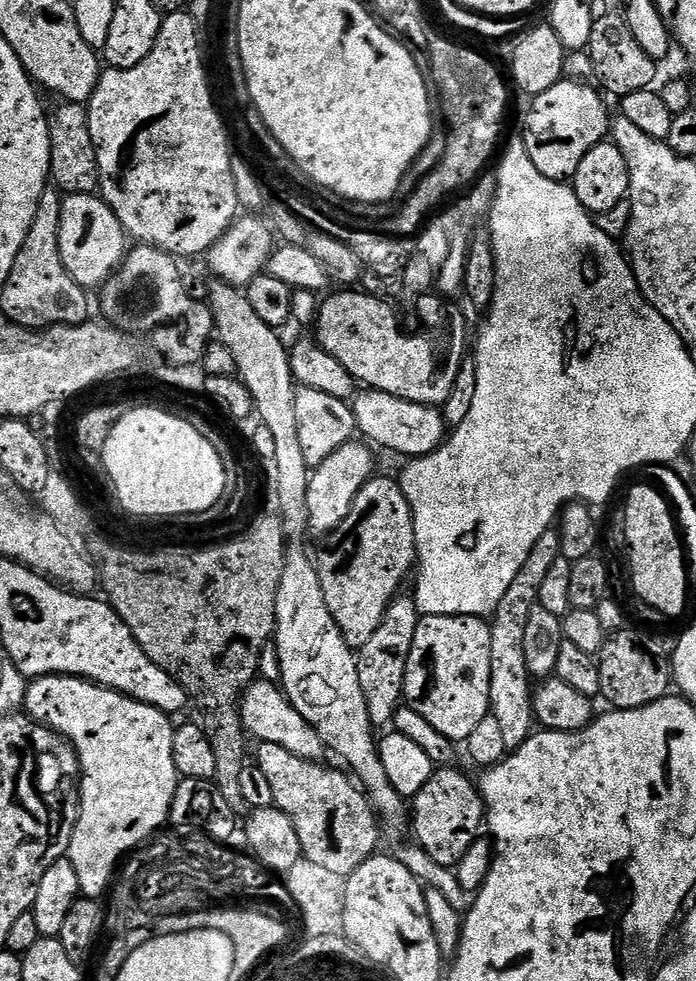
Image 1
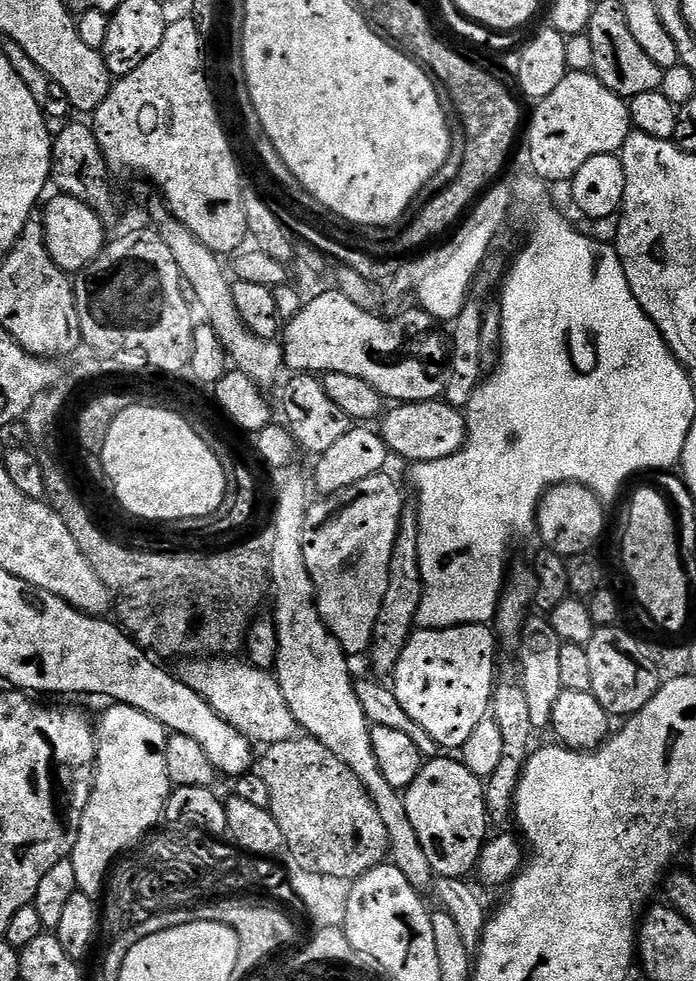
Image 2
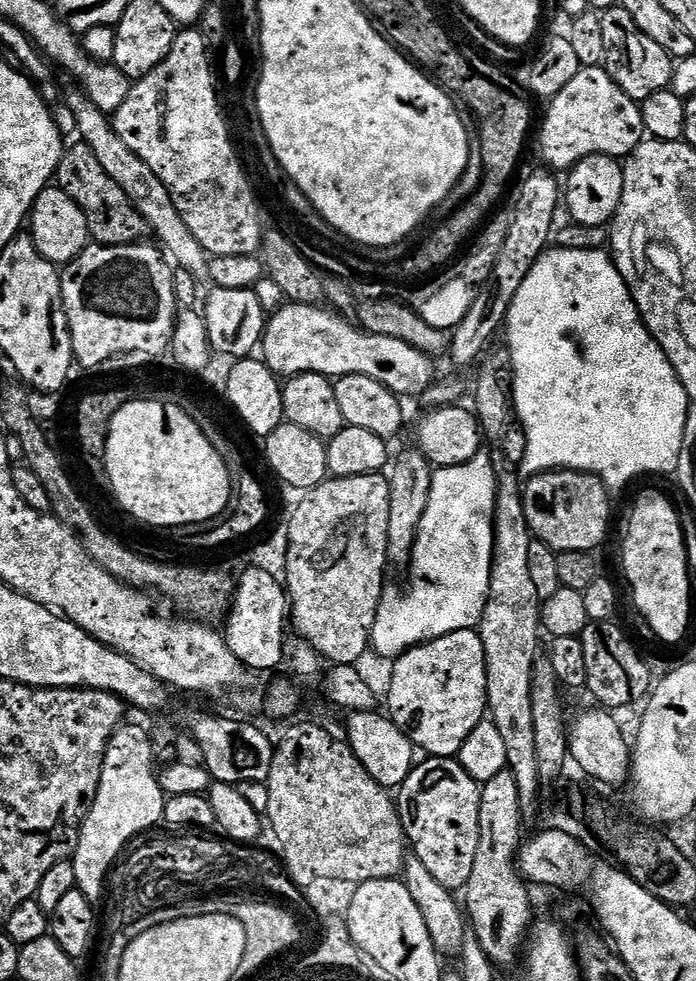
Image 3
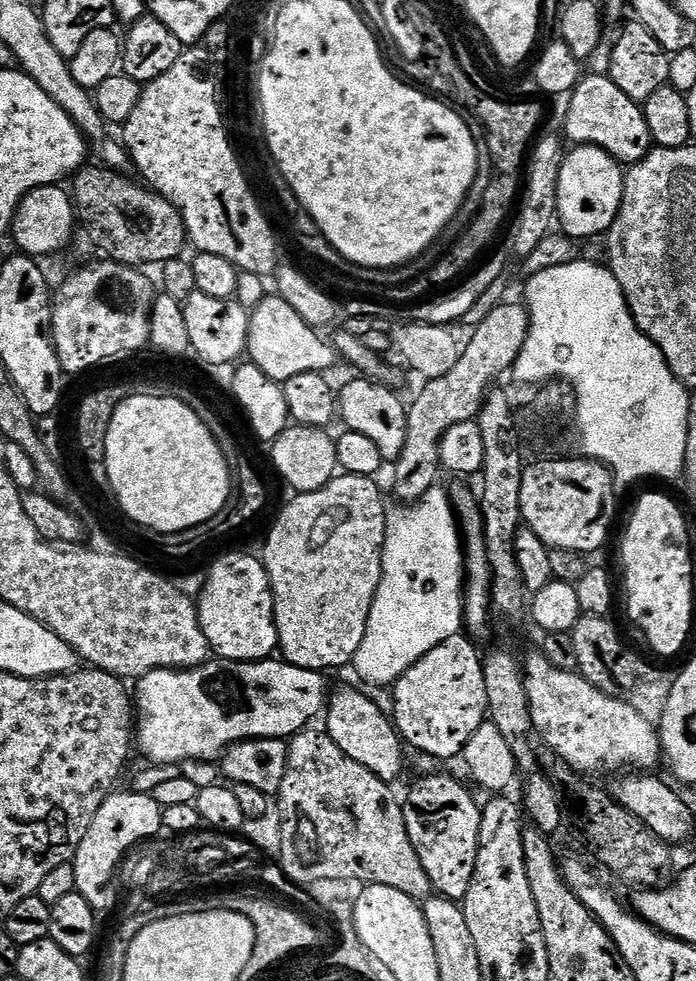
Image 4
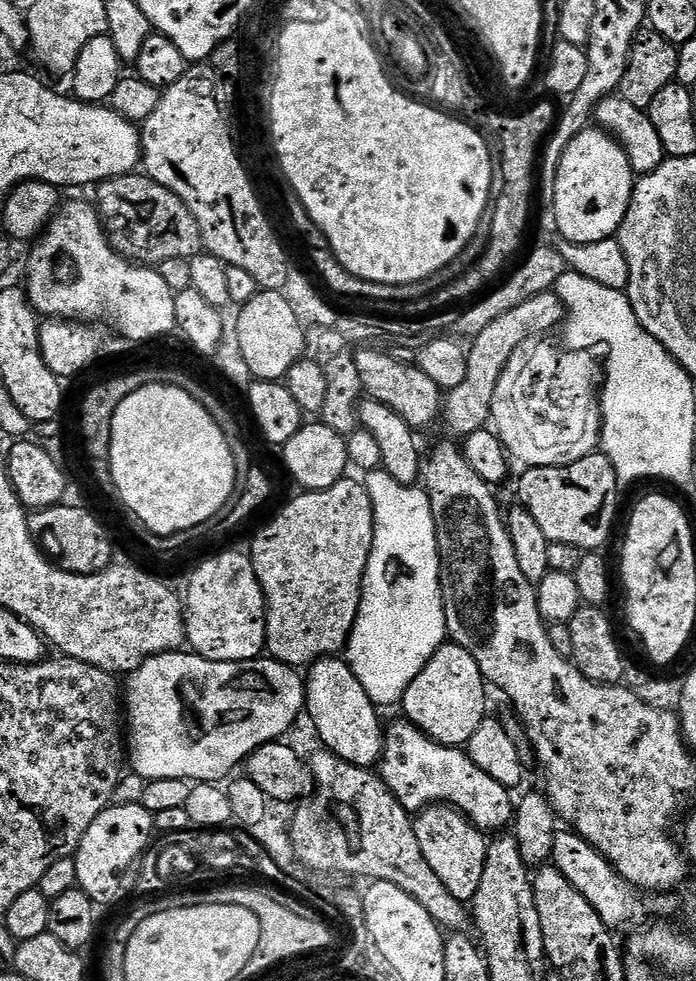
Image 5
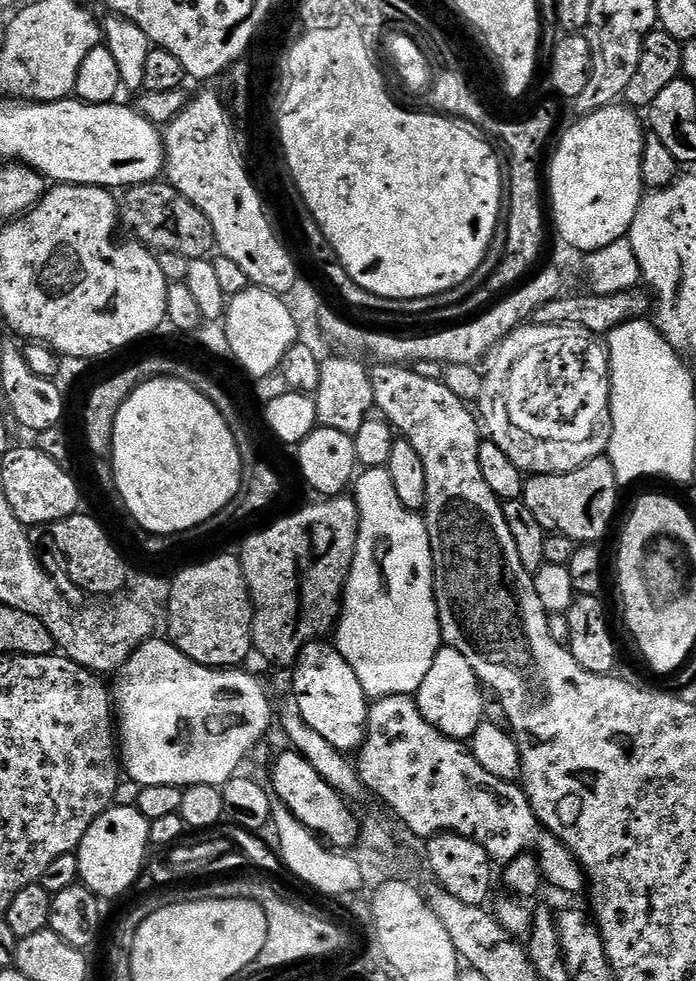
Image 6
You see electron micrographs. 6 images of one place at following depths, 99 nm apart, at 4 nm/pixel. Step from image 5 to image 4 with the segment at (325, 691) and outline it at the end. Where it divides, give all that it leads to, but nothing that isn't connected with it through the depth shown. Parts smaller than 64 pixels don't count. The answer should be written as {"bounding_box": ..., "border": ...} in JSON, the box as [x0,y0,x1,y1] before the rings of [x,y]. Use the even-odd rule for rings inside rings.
{"bounding_box":[326,688,405,782],"border":[[[340,688],[331,693],[326,704],[326,717],[328,737],[354,762],[366,766],[379,780],[393,782],[400,776],[404,768],[405,745],[402,743],[396,725],[390,719],[389,713],[384,712],[364,692],[356,688]]]}

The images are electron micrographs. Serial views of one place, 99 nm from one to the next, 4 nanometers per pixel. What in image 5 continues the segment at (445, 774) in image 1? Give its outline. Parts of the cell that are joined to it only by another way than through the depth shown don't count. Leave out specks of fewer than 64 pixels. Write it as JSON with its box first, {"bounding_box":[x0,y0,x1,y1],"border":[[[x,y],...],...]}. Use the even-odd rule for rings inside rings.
{"bounding_box":[414,804,489,902],"border":[[[433,804],[415,817],[414,834],[418,838],[418,846],[422,846],[422,858],[426,858],[426,862],[430,862],[430,870],[442,878],[442,886],[446,886],[454,898],[471,902],[481,885],[486,864],[489,841],[485,833],[475,828],[457,808]]]}

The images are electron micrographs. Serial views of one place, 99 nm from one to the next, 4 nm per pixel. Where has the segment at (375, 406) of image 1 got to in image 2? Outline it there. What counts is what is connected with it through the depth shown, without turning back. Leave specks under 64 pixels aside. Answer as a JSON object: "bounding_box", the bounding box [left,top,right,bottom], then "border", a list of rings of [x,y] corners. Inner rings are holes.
{"bounding_box":[378,398,468,464],"border":[[[437,398],[417,404],[397,403],[389,407],[379,421],[378,431],[393,457],[401,456],[407,462],[421,464],[434,462],[438,458],[450,458],[455,452],[459,452],[468,437],[468,422],[461,409]]]}

